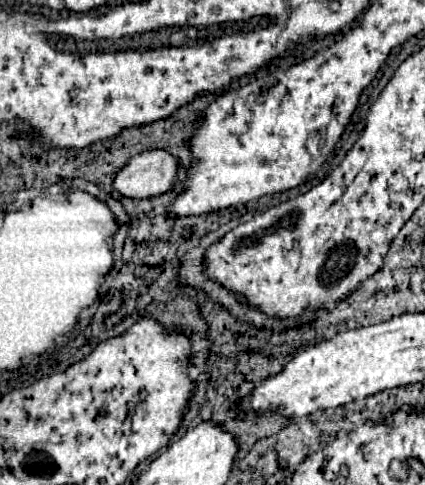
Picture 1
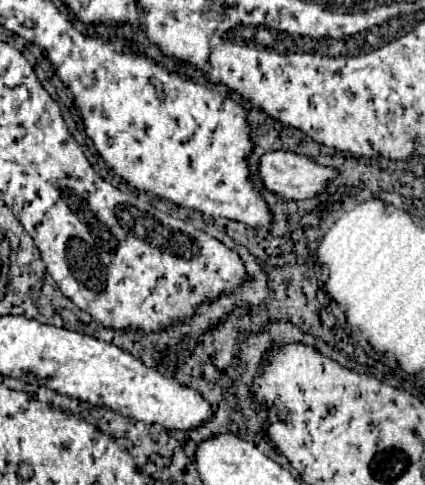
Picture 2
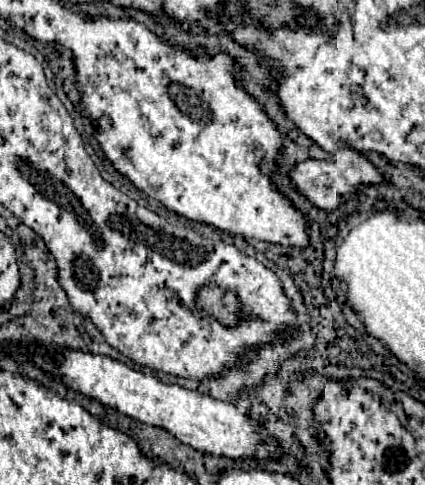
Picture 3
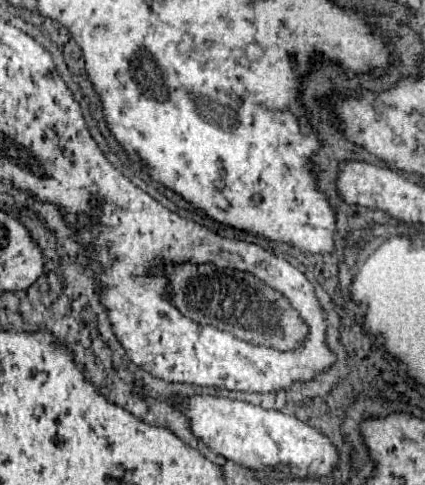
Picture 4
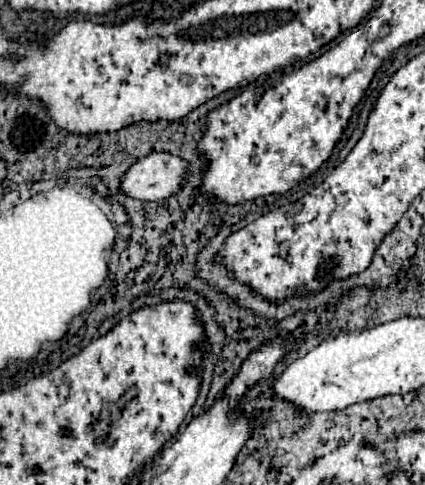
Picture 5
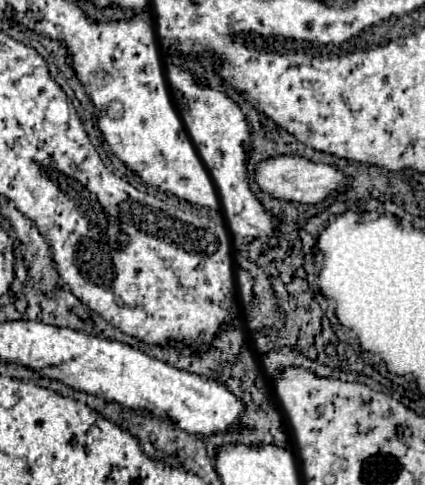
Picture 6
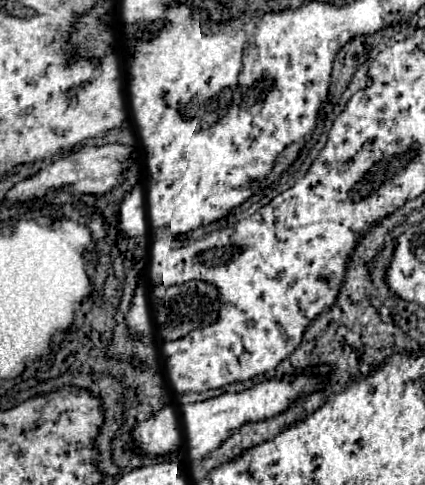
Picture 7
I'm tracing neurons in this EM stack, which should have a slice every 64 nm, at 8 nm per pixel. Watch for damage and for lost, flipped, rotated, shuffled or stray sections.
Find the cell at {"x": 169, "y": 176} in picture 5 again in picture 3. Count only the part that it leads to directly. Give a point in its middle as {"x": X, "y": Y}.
{"x": 329, "y": 186}

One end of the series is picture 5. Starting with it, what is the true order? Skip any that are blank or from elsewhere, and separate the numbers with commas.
5, 1, 2, 6, 3, 7, 4

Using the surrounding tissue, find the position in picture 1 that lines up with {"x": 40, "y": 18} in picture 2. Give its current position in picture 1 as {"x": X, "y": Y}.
{"x": 384, "y": 18}

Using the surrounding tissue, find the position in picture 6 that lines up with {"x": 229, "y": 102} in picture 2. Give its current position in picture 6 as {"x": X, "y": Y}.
{"x": 217, "y": 106}

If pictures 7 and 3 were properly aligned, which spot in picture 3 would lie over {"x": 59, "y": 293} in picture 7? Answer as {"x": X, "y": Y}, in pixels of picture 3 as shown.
{"x": 377, "y": 295}

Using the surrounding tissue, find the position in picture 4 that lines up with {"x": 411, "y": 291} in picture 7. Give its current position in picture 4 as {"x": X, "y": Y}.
{"x": 6, "y": 283}

